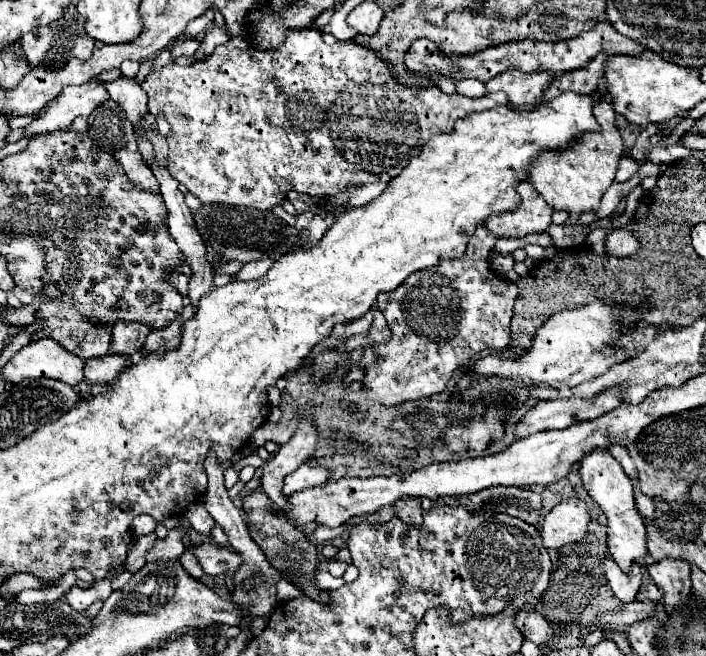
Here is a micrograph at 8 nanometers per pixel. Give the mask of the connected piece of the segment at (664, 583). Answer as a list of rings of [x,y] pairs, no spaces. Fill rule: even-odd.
[[[662,559],[658,563],[646,565],[648,575],[652,581],[664,591],[662,603],[670,611],[674,605],[686,601],[690,595],[690,563],[684,563],[684,559]]]

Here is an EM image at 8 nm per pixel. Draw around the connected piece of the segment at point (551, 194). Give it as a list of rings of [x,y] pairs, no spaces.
[[[602,101],[594,109],[594,117],[602,125],[602,133],[598,135],[582,135],[578,143],[574,143],[572,151],[564,155],[542,155],[534,167],[530,167],[530,183],[536,191],[546,199],[552,209],[560,209],[572,215],[596,213],[606,189],[614,183],[618,163],[624,155],[624,141],[614,123],[614,107],[608,101]]]

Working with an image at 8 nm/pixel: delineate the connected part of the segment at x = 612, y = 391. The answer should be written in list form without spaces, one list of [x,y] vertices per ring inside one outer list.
[[[610,387],[606,391],[602,391],[600,395],[596,395],[594,399],[554,399],[554,401],[538,401],[538,405],[534,409],[530,409],[516,425],[514,425],[514,435],[516,439],[524,439],[532,433],[540,433],[540,431],[550,431],[550,429],[566,429],[574,423],[586,421],[586,419],[596,419],[612,409],[616,409],[622,403],[622,387]]]

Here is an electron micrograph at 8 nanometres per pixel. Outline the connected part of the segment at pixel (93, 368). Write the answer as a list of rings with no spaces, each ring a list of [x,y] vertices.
[[[104,355],[104,357],[96,357],[96,359],[88,359],[84,363],[84,379],[90,383],[112,383],[118,379],[118,375],[130,367],[130,363],[134,361],[132,355]]]

